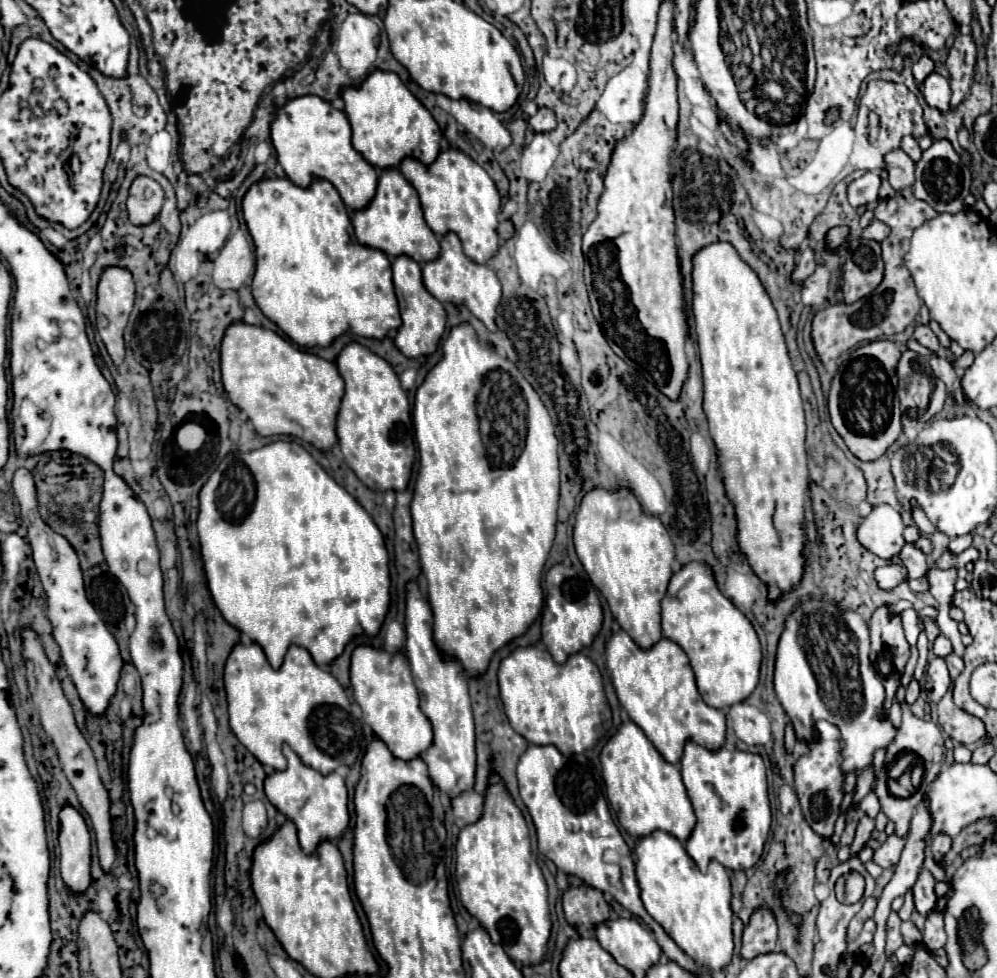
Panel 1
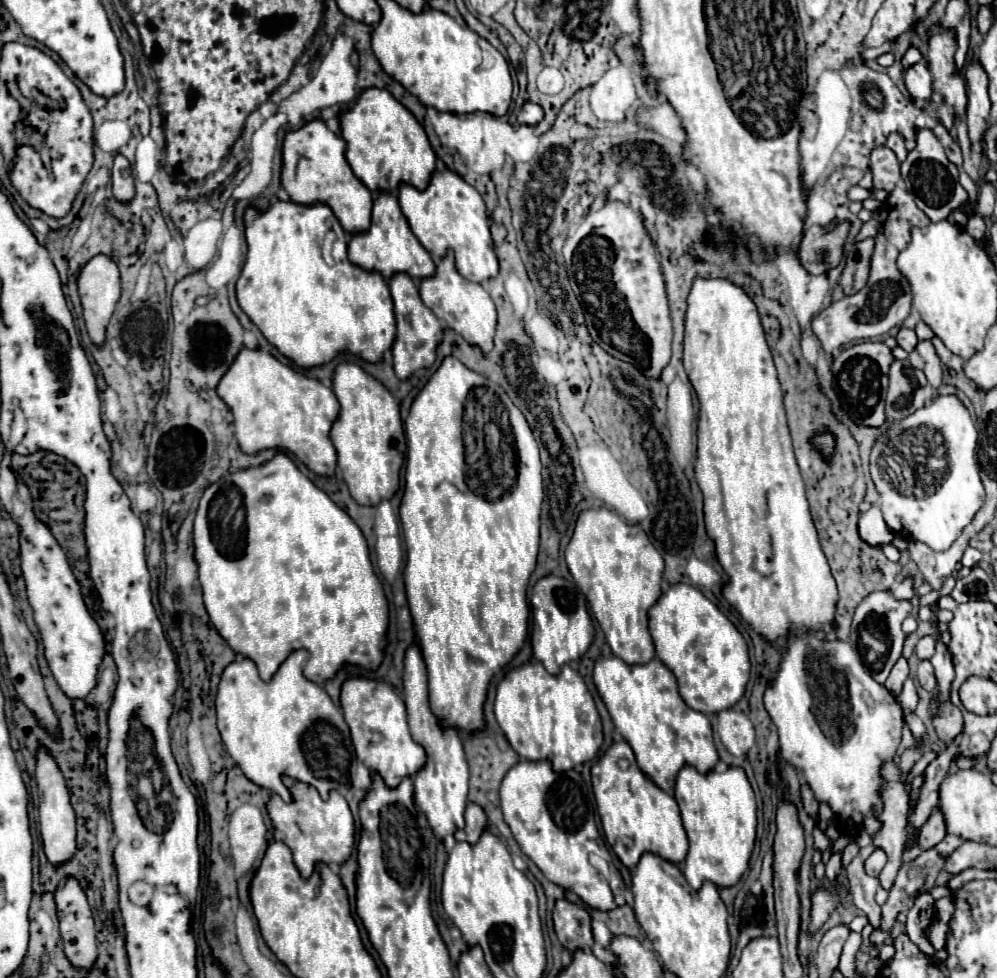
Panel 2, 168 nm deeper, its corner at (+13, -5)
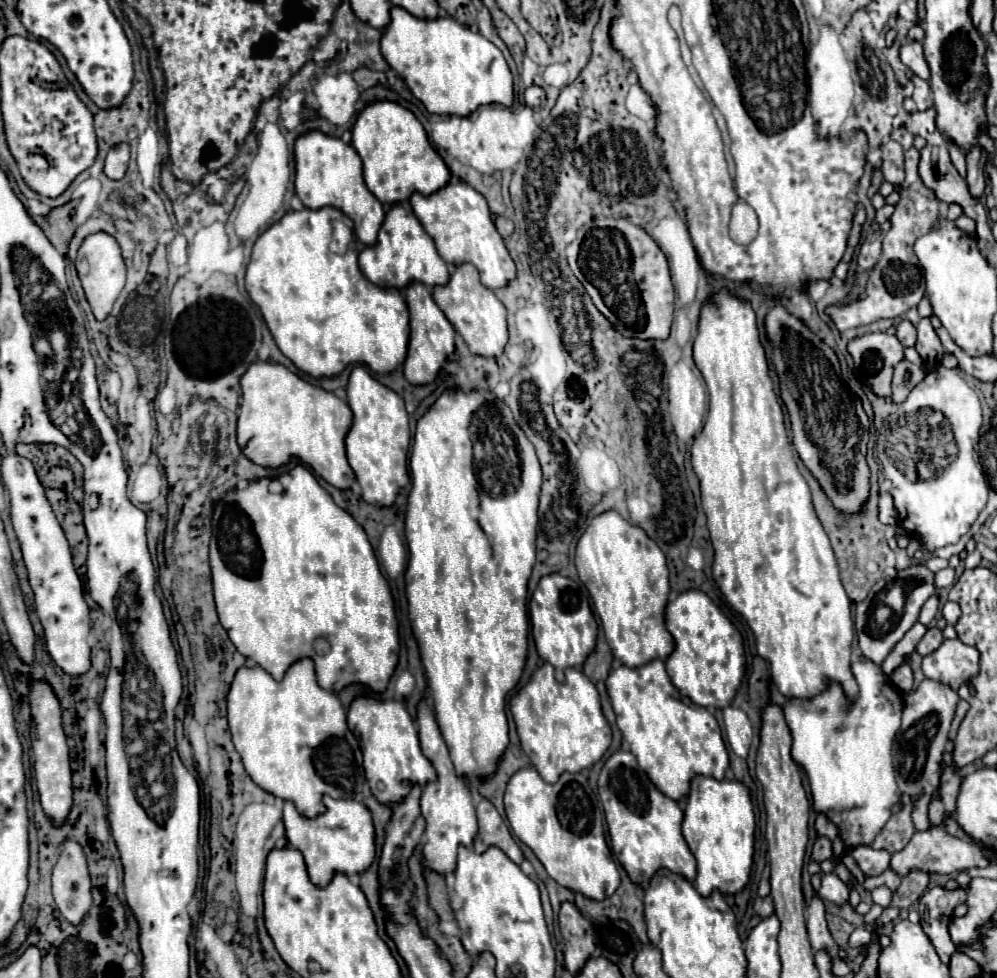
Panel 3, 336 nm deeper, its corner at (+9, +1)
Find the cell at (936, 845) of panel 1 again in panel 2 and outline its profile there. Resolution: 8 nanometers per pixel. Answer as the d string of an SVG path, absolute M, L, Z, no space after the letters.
M932 810L928 822L920 828L920 834L918 834L918 844L922 850L930 850L934 848L938 842L942 842L946 836L946 826L944 826L944 818L940 814L940 810Z

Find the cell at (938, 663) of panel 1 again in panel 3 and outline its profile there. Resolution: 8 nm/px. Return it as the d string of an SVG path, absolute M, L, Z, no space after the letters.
M958 638L944 640L936 652L922 660L924 676L950 686L952 690L958 690L962 684L970 684L970 680L978 674L978 668L980 652Z

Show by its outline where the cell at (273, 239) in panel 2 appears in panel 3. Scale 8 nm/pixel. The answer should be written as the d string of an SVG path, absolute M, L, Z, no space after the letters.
M322 208L288 212L280 222L272 224L254 244L246 270L246 290L260 308L280 352L290 358L298 370L314 378L334 378L340 376L348 364L364 364L372 372L388 374L396 370L408 354L410 316L406 300L396 290L372 284L360 272L358 244L350 242L346 254L334 254L330 250L332 224L336 220L346 220L346 216L336 208Z

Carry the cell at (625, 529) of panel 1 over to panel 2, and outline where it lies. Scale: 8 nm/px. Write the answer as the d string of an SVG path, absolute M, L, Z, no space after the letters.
M588 508L582 510L574 534L564 550L564 558L570 574L576 580L576 586L586 596L600 628L606 634L606 642L618 658L624 658L628 664L644 664L654 658L654 644L648 632L648 608L660 598L660 580L664 572L664 560L660 552L648 542L646 532L638 524L626 524L624 518L608 508Z

